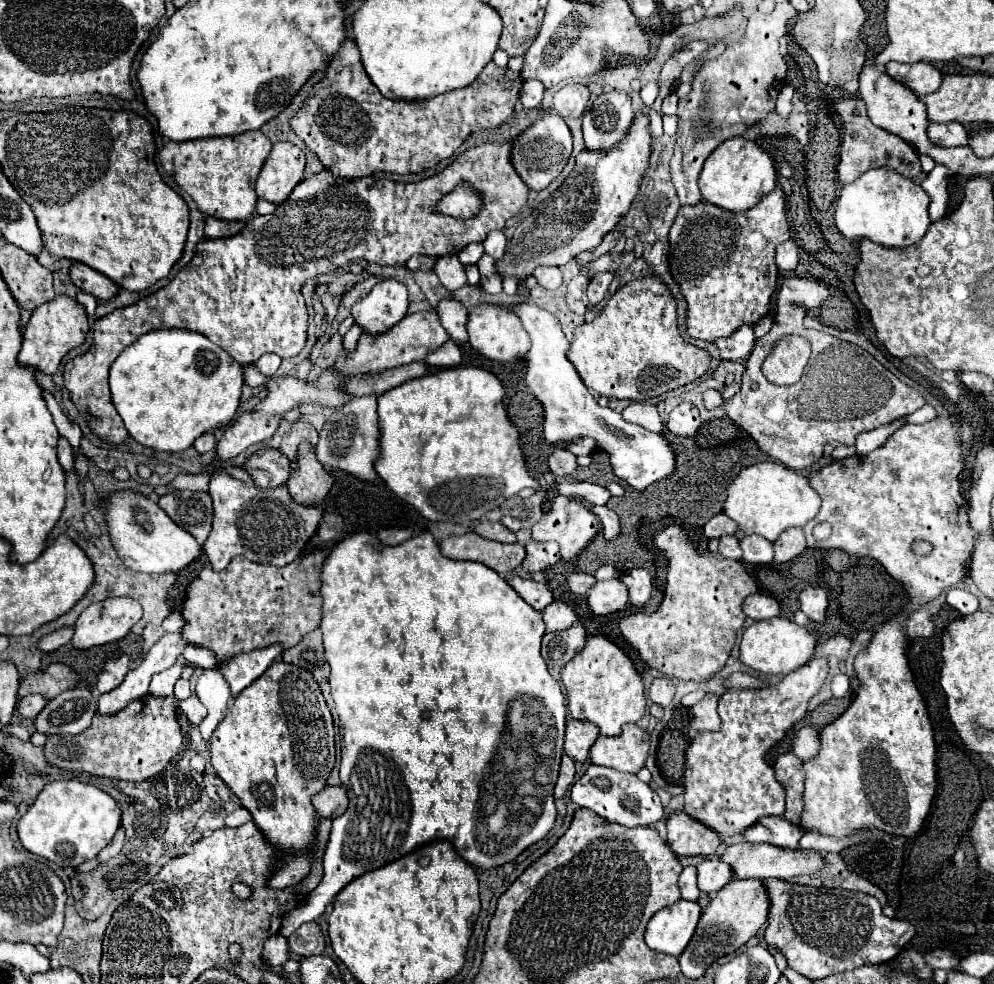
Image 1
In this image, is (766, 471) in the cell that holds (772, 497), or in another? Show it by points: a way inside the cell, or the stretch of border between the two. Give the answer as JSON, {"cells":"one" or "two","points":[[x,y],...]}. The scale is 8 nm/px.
{"cells":"one","points":[[769,484]]}

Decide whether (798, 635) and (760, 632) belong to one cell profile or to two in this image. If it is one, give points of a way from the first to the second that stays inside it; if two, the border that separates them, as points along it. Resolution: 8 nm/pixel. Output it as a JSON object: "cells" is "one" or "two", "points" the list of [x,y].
{"cells":"one","points":[[779,630]]}

